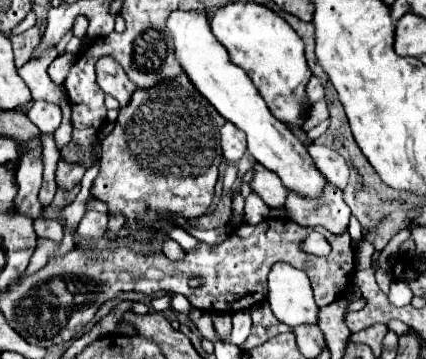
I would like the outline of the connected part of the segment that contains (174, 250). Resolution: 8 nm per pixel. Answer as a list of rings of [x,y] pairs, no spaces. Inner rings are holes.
[[[165,239],[163,241],[163,253],[171,255],[173,259],[181,259],[185,255],[185,251],[181,249],[181,245],[177,241],[173,241],[173,239]]]

